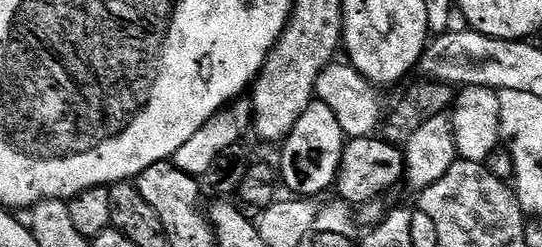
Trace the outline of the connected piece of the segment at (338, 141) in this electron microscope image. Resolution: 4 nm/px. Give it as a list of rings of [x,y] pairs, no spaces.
[[[312,102],[304,109],[304,113],[281,144],[282,179],[286,182],[287,192],[298,197],[318,197],[321,191],[335,186],[342,160],[344,136],[340,129],[340,121],[328,105]]]

